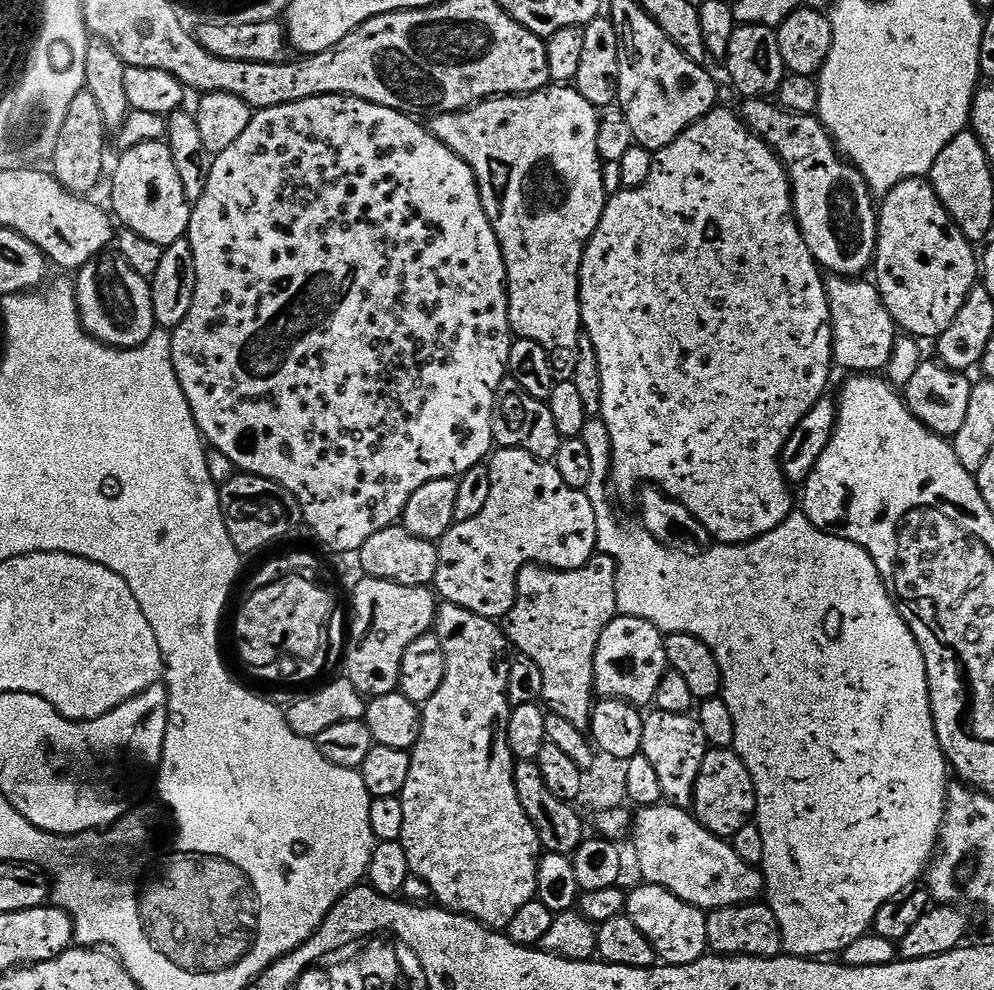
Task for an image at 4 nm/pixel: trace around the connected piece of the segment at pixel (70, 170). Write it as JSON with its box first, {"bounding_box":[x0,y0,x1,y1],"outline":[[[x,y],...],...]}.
{"bounding_box":[50,90,110,197],"outline":[[[87,90],[80,92],[74,102],[66,110],[66,122],[62,122],[62,130],[56,139],[54,150],[50,154],[51,171],[56,180],[66,191],[74,192],[78,196],[87,197],[100,184],[100,179],[105,179],[104,151],[108,148],[110,130],[102,118],[102,110]]]}

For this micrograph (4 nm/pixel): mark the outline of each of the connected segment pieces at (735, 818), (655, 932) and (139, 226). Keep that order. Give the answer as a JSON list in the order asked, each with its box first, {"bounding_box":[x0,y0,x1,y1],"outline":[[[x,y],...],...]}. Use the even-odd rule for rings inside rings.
[{"bounding_box":[692,748,756,838],"outline":[[[712,748],[702,762],[694,790],[692,808],[697,820],[706,830],[721,838],[731,838],[742,826],[753,823],[756,814],[756,791],[750,770],[732,748]]]},{"bounding_box":[626,882,709,965],"outline":[[[640,882],[636,889],[631,889],[628,892],[626,915],[634,922],[634,926],[638,926],[638,930],[642,930],[642,934],[646,934],[650,946],[654,946],[657,957],[665,965],[693,964],[709,951],[705,909],[682,902],[682,898],[670,894],[670,890],[662,886]]]},{"bounding_box":[111,141,192,246],"outline":[[[146,141],[132,149],[119,153],[120,161],[116,169],[111,169],[112,208],[115,219],[134,234],[150,238],[165,246],[185,239],[188,234],[188,223],[192,217],[192,204],[182,190],[182,178],[178,178],[178,166],[174,154],[167,143]],[[116,211],[116,212],[115,212]],[[120,220],[121,221],[120,221]]]}]

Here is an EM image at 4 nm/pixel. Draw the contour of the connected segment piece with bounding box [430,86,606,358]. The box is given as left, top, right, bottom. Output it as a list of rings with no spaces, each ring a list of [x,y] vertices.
[[[549,86],[537,92],[527,92],[524,96],[498,96],[490,100],[481,100],[478,104],[473,104],[470,108],[465,108],[463,112],[451,112],[441,116],[431,117],[430,131],[437,136],[442,143],[454,154],[458,154],[472,167],[472,173],[478,178],[484,176],[508,176],[504,184],[500,180],[483,181],[480,184],[480,196],[485,205],[492,206],[495,202],[500,209],[494,212],[491,217],[492,229],[496,232],[496,237],[500,243],[500,249],[504,255],[504,269],[508,275],[508,323],[511,324],[513,333],[519,339],[538,342],[553,358],[560,356],[571,357],[578,353],[578,342],[582,335],[582,325],[580,322],[580,267],[586,246],[598,226],[598,222],[604,213],[606,195],[603,190],[603,168],[604,165],[598,154],[598,109],[582,94],[576,92],[572,86]]]

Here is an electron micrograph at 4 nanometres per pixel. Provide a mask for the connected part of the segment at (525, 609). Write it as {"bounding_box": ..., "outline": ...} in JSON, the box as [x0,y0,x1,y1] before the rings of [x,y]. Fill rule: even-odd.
{"bounding_box":[502,554,618,732],"outline":[[[597,554],[580,568],[569,572],[549,570],[543,566],[523,568],[516,575],[516,601],[503,617],[502,627],[509,645],[519,654],[532,658],[542,670],[544,695],[543,703],[548,712],[567,718],[578,726],[578,730],[588,732],[592,722],[594,703],[594,658],[602,630],[610,626],[618,613],[616,610],[616,559],[613,556]]]}

